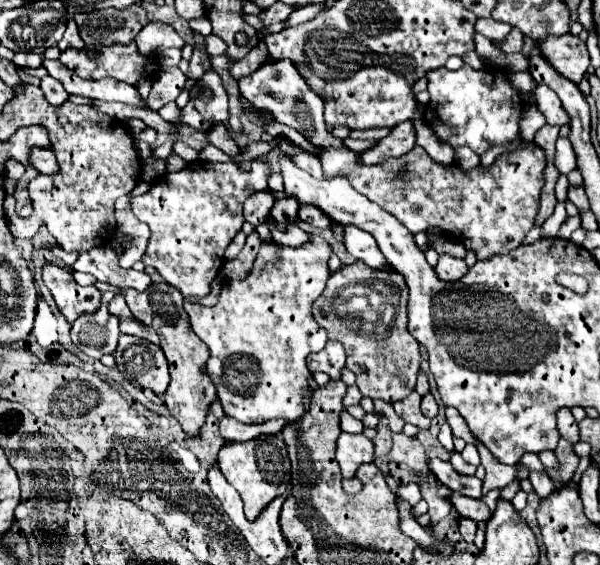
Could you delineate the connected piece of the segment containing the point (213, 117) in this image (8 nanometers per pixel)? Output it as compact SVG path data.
M208 68L204 76L190 90L190 102L184 106L180 120L173 124L188 124L200 132L208 132L214 124L228 118L228 94L214 68Z

